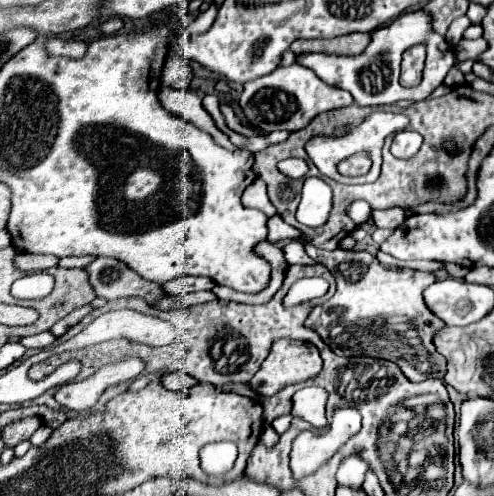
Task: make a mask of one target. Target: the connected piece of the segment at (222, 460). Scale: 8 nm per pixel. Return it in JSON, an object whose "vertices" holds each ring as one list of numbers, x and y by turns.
{"vertices":[[210,443,204,447,204,451,200,451,202,469,208,475,220,477,232,469,236,455,238,451,234,443]]}

